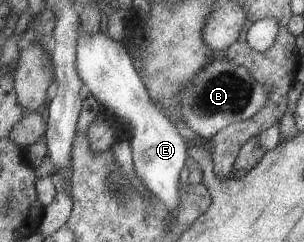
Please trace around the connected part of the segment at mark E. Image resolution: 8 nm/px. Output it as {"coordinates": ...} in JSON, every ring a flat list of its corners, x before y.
{"coordinates":[[83,24,77,30,77,72,86,91,98,99,102,114,111,114,131,122,131,149,133,169,148,190,168,206,168,221,174,221,174,212,181,200,181,182,187,164,186,139,179,134,170,118,151,100,141,74,131,60,126,43,99,32,85,32]]}

